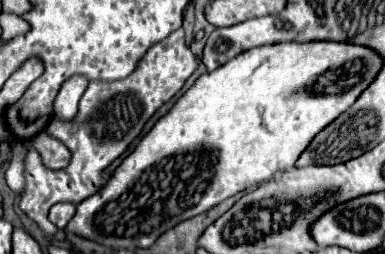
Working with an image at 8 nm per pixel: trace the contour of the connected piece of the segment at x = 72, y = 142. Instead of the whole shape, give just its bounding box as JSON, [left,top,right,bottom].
[19,28,197,238]

